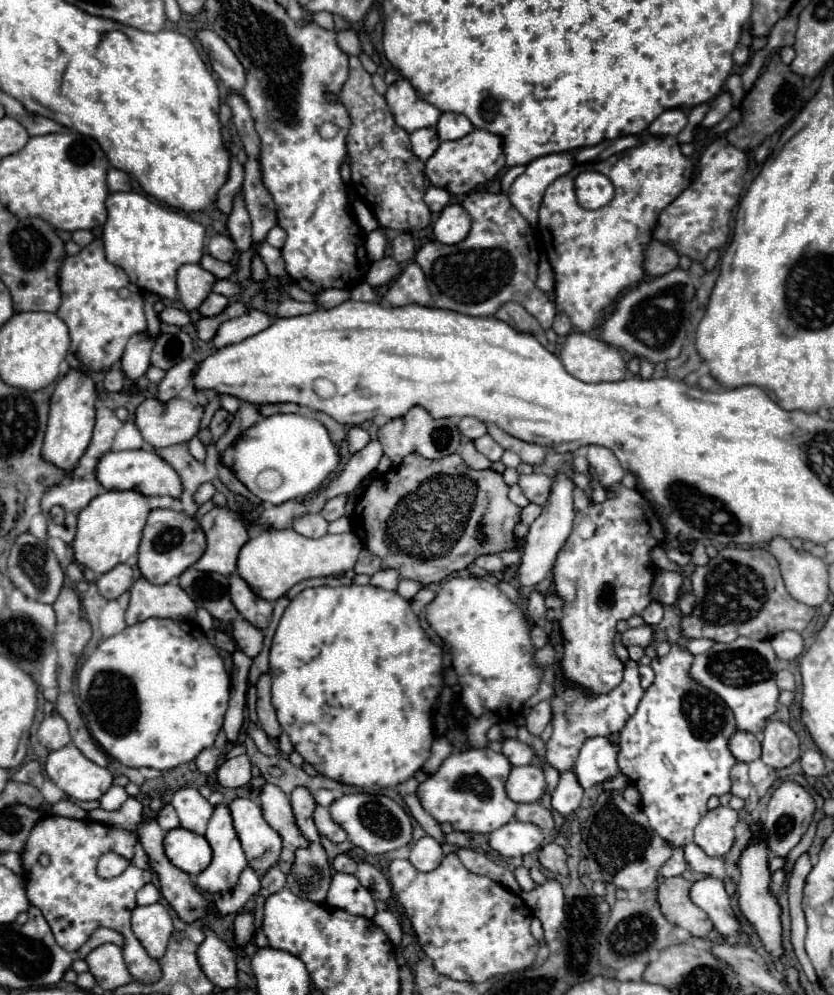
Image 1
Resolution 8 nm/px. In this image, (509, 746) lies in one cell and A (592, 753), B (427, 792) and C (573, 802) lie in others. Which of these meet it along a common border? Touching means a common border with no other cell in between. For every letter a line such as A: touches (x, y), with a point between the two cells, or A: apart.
A: apart
B: touches (506, 759)
C: apart

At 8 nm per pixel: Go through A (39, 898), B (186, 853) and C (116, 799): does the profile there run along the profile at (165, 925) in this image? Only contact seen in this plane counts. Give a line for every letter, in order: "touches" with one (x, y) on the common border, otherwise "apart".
A: touches (138, 938)
B: apart
C: apart

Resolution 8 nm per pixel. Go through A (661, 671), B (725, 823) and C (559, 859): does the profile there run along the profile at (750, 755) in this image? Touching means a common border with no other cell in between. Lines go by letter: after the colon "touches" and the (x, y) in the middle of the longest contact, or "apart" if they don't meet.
A: touches (730, 749)
B: apart
C: apart

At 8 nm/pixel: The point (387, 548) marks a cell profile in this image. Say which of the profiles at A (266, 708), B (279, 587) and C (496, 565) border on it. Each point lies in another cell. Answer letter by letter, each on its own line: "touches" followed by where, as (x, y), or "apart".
A: apart
B: touches (358, 538)
C: touches (485, 554)

